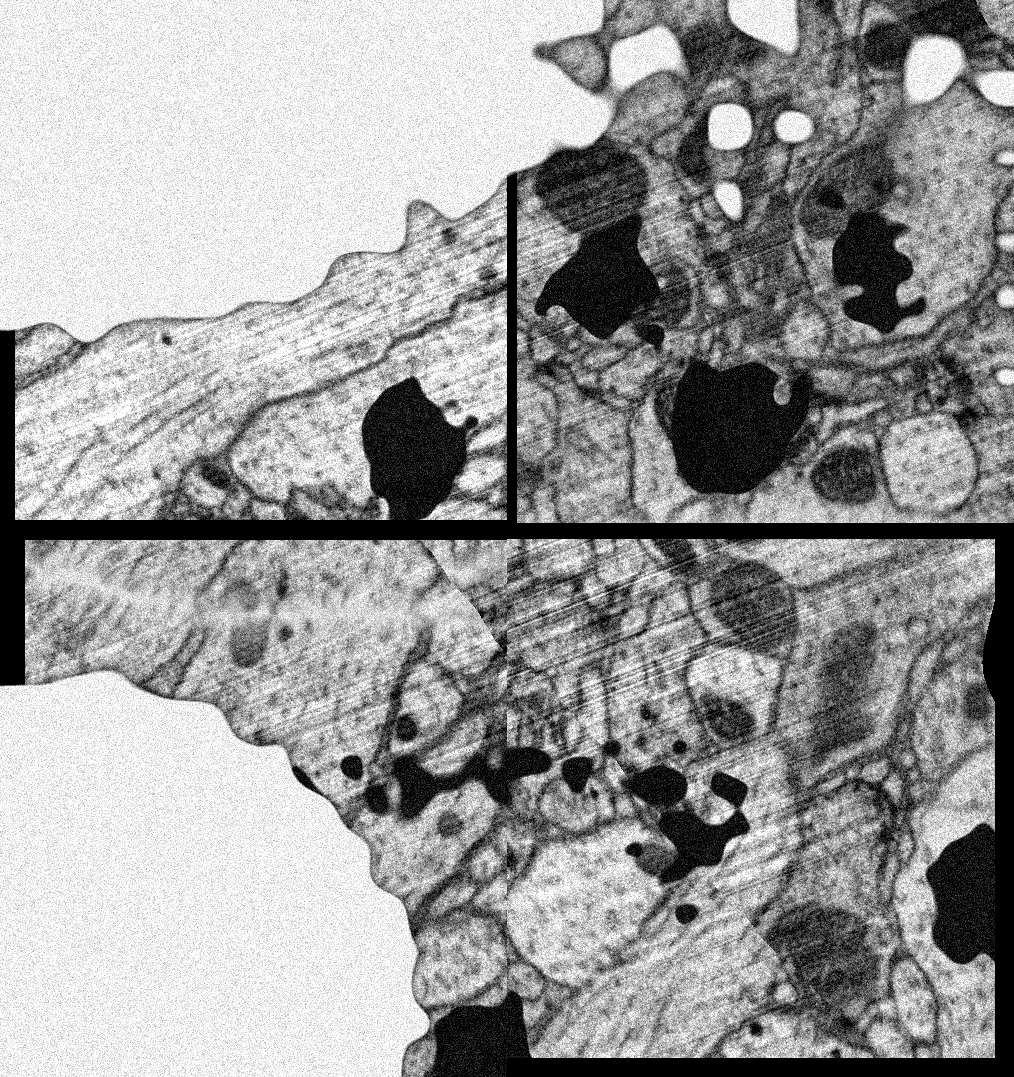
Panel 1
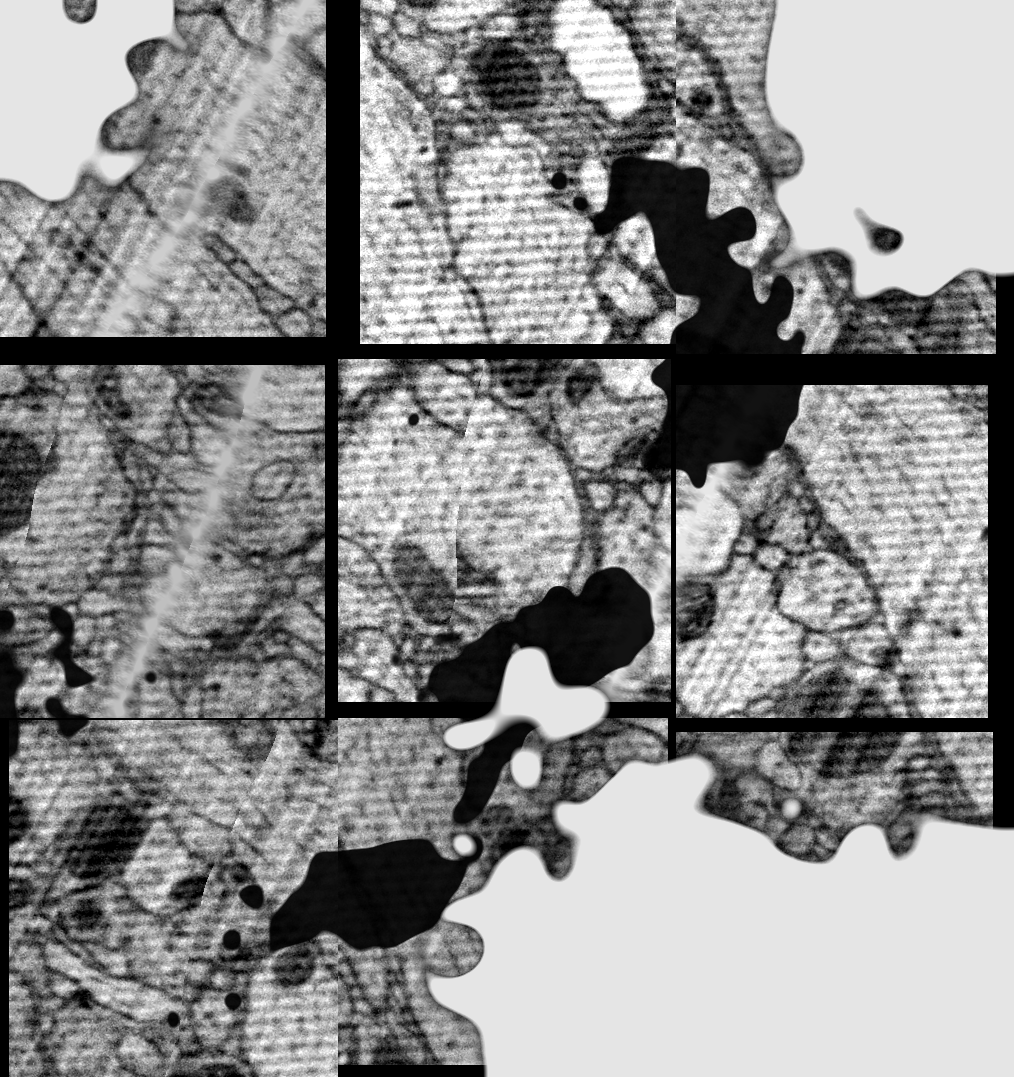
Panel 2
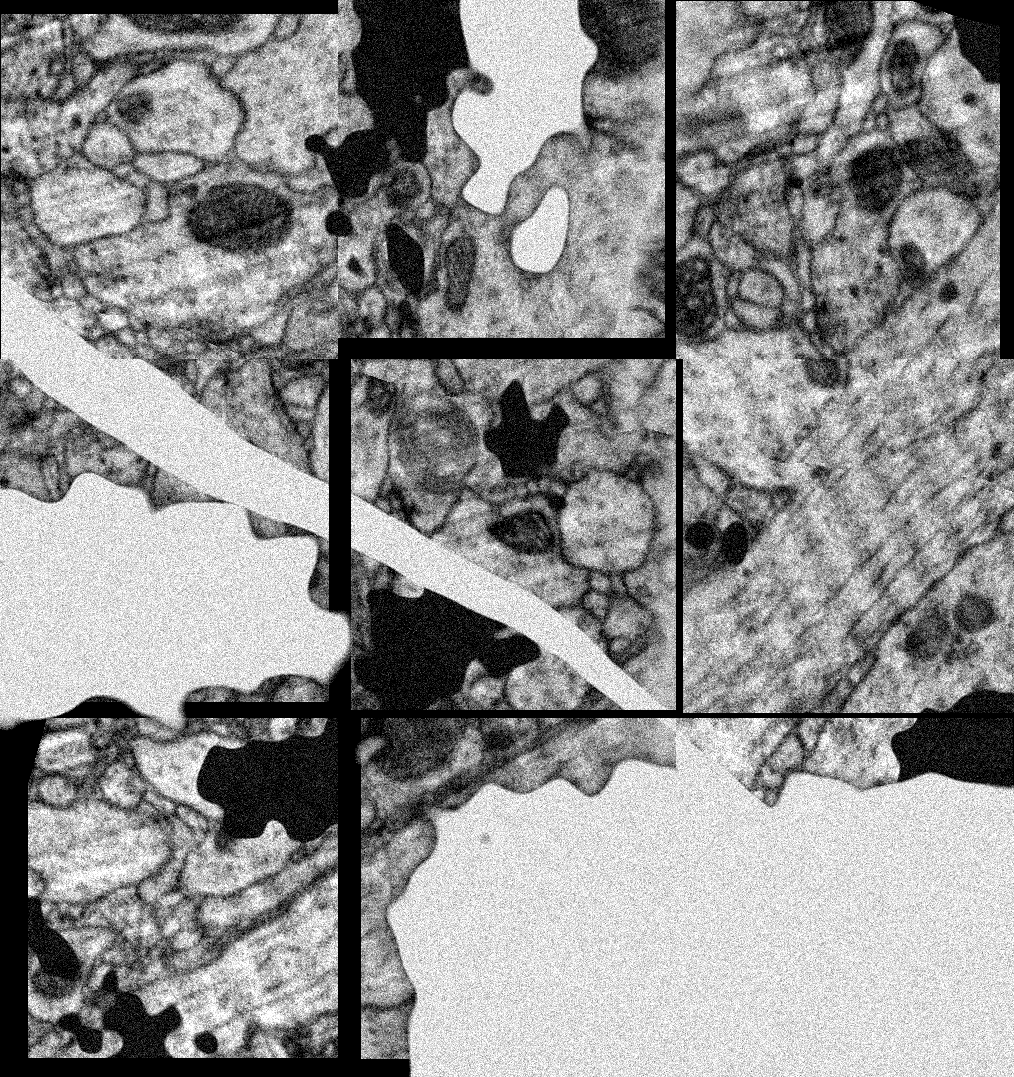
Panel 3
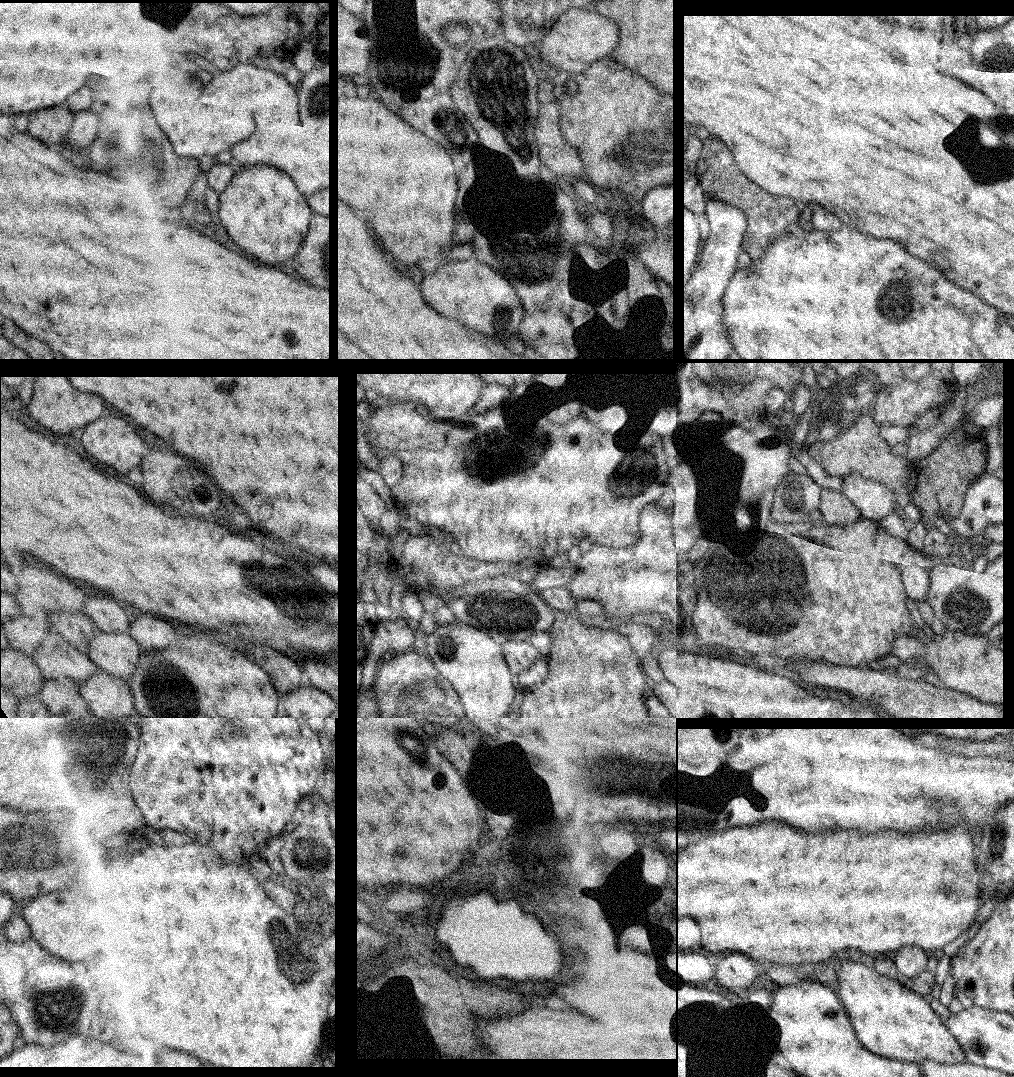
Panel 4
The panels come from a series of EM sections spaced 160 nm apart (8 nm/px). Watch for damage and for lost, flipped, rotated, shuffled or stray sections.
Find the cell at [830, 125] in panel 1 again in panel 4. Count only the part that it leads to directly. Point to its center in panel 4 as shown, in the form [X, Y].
[225, 755]

